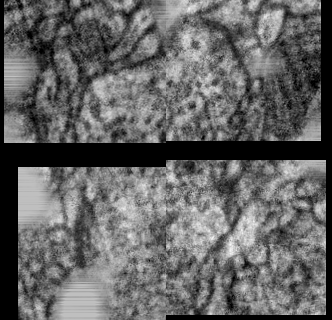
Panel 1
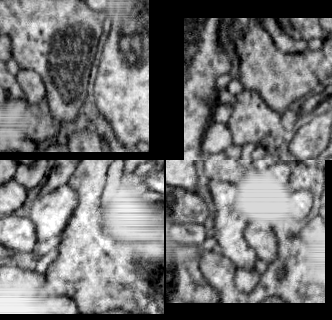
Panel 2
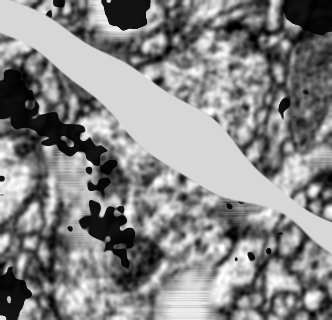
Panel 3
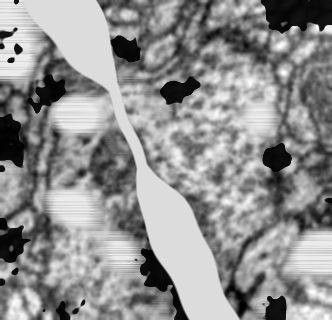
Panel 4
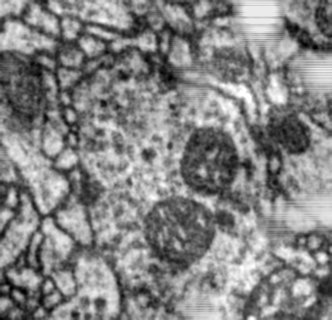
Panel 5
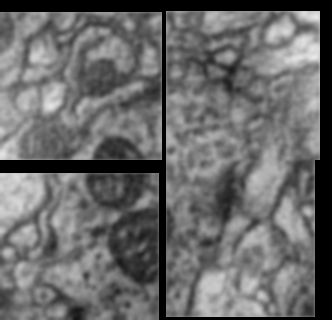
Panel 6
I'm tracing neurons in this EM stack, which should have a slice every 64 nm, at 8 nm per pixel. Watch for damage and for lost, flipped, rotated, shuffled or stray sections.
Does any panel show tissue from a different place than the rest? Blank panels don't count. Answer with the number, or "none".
2

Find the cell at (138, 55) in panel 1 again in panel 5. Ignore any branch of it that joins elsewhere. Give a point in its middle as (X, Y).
(180, 57)

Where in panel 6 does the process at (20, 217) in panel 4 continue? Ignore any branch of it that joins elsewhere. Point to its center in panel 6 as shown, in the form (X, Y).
(26, 238)

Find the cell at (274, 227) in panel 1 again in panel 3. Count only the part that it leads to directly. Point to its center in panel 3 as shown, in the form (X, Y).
(290, 242)

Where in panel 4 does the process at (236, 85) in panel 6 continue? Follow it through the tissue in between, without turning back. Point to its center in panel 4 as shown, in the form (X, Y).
(279, 44)

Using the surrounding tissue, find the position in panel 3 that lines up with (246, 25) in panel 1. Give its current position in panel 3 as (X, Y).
(272, 18)

